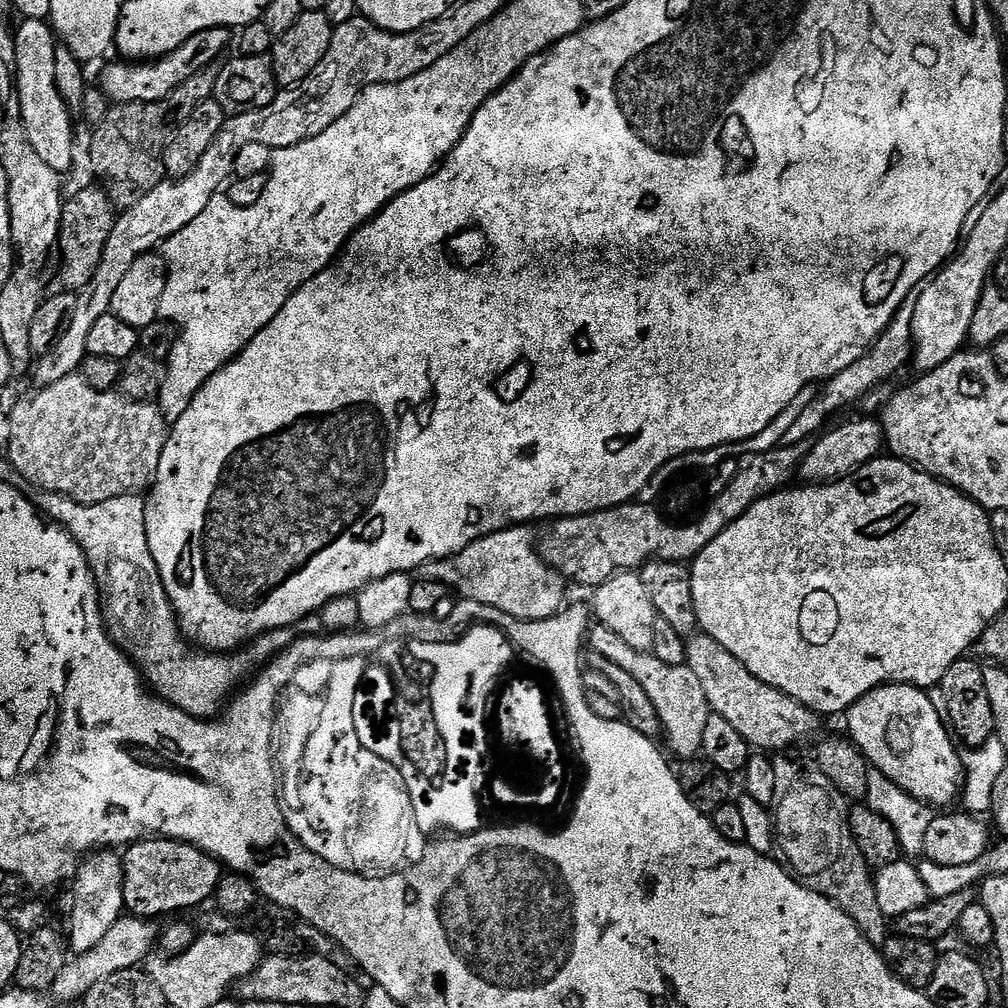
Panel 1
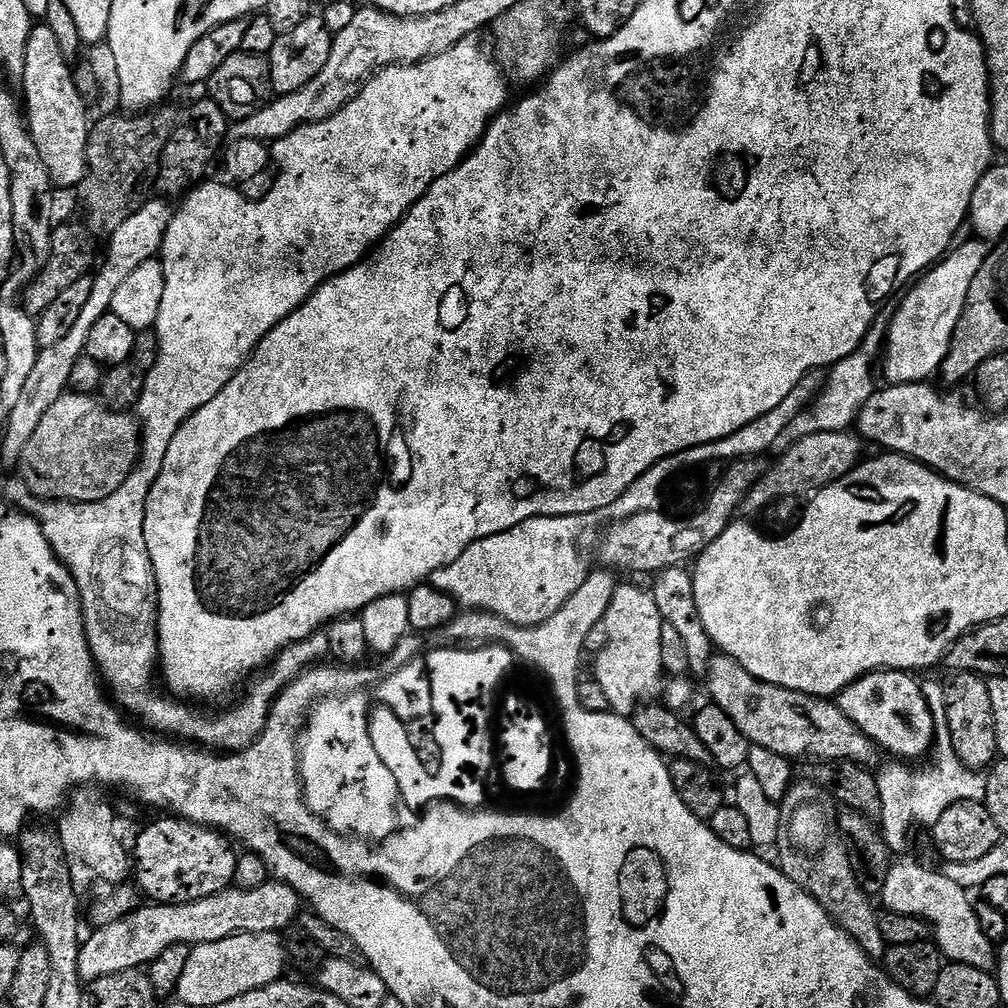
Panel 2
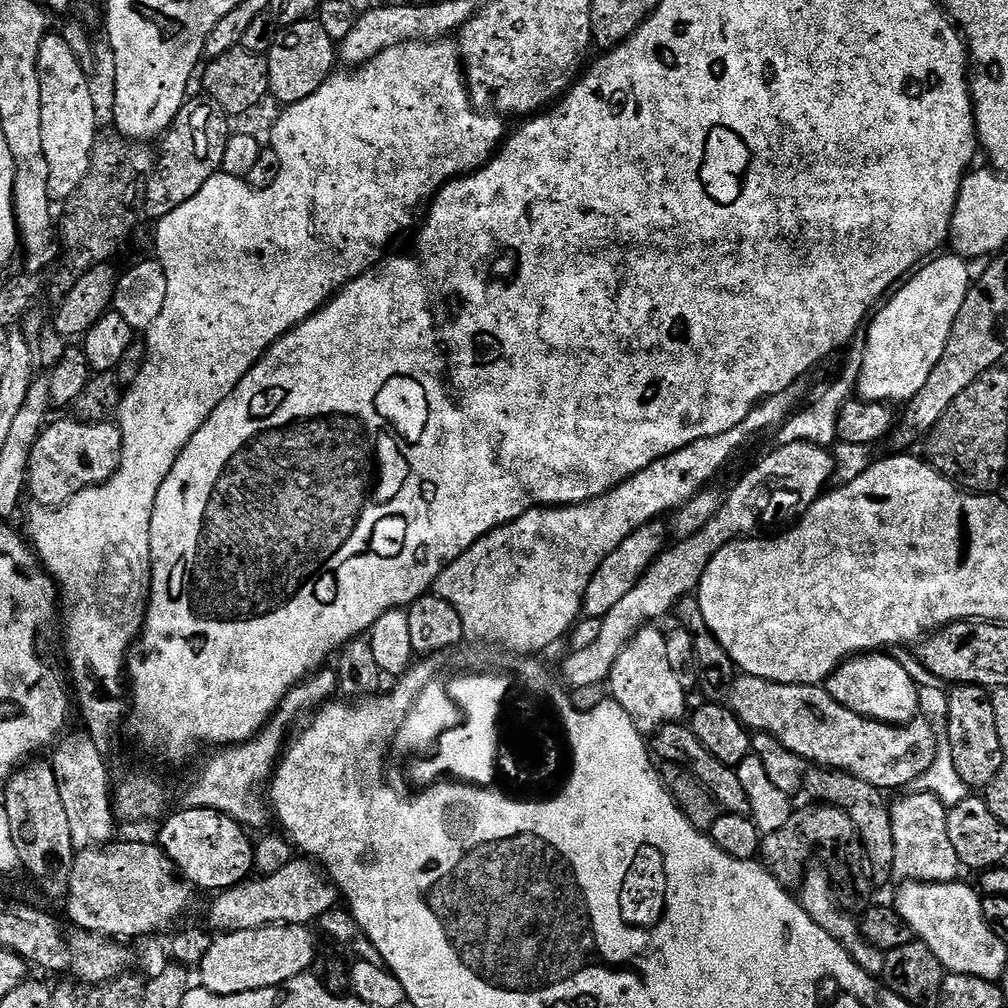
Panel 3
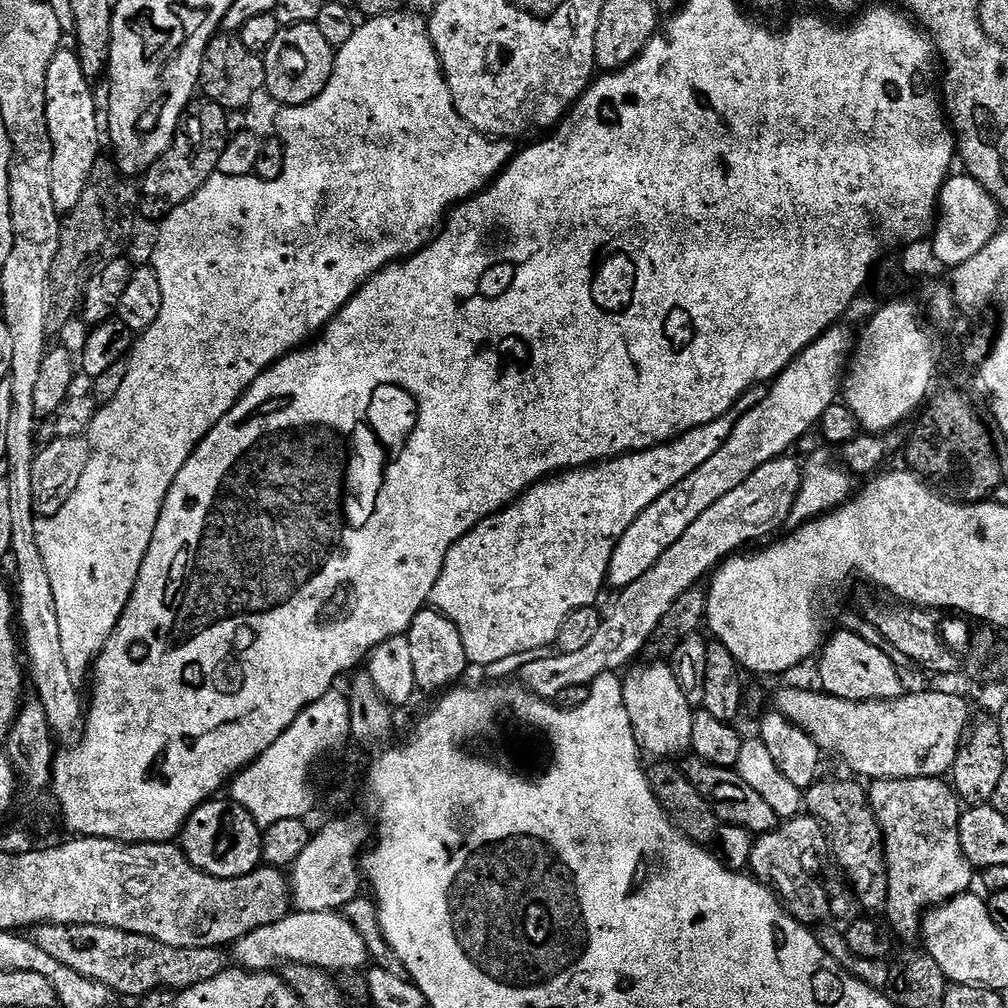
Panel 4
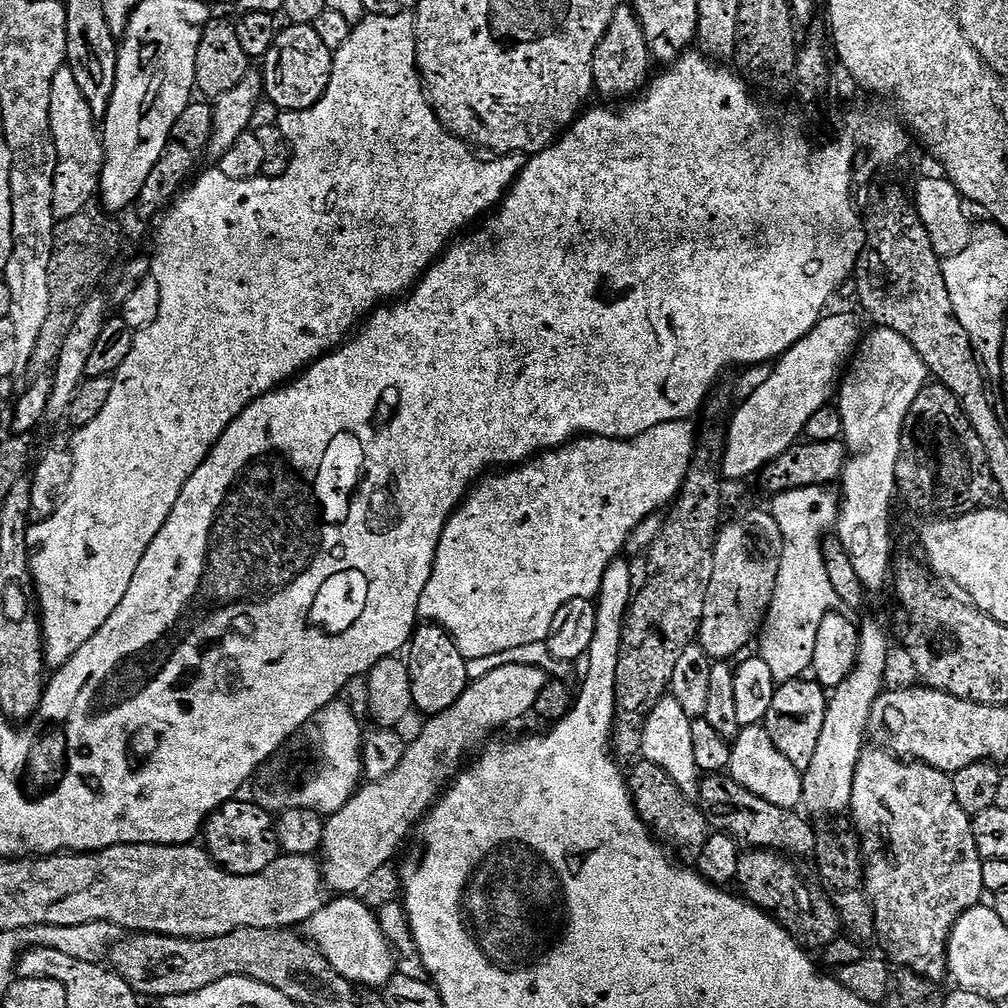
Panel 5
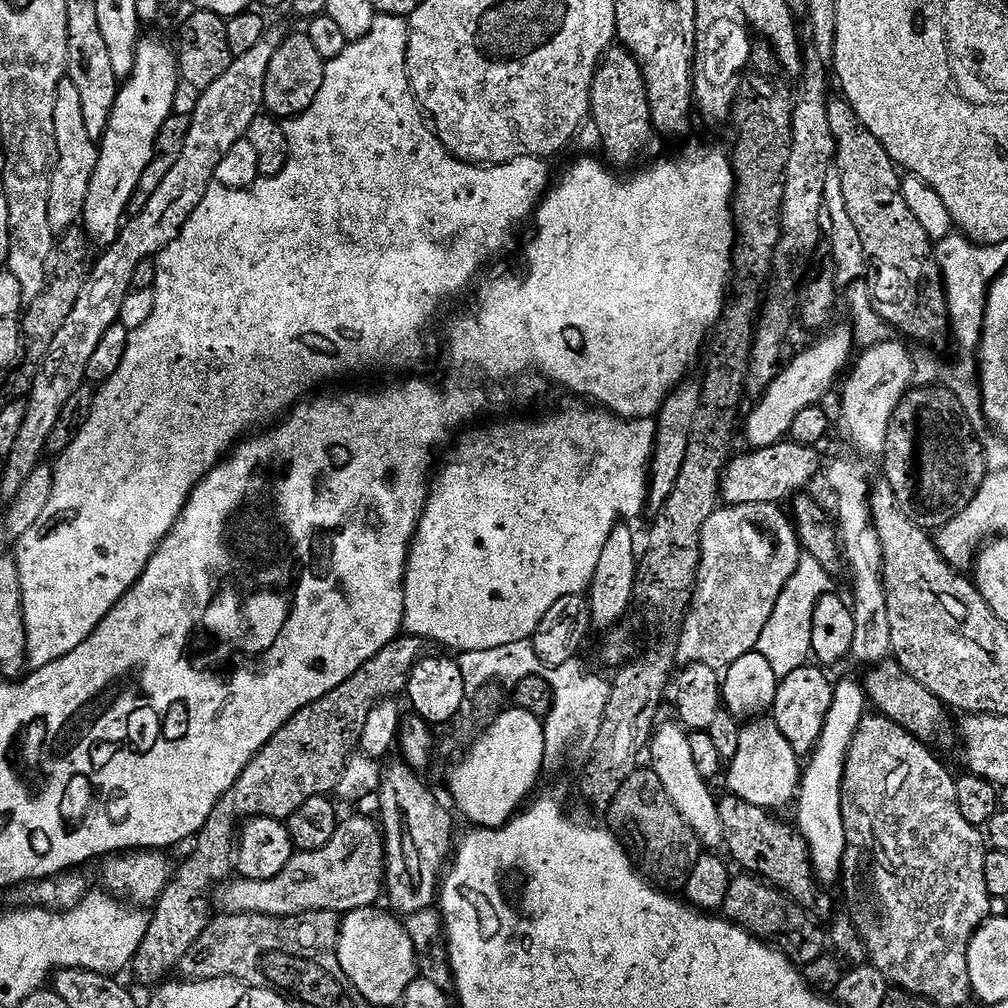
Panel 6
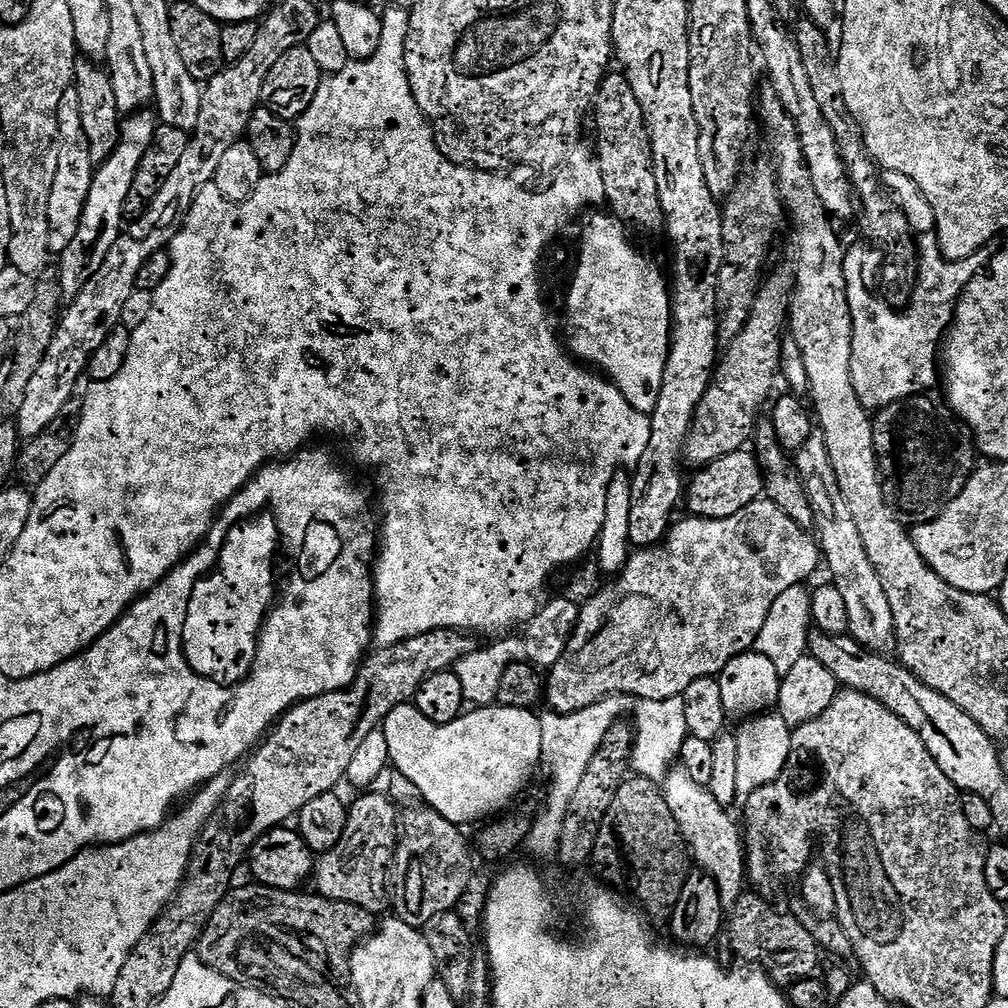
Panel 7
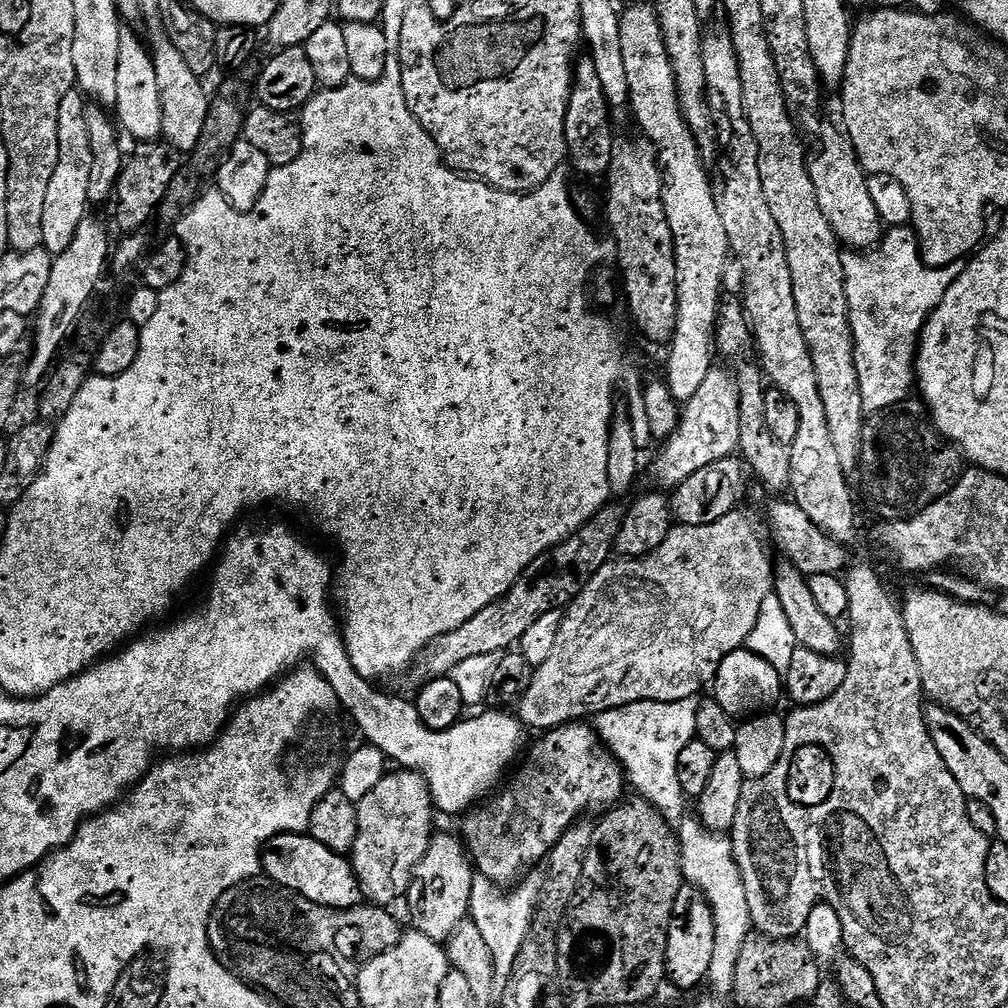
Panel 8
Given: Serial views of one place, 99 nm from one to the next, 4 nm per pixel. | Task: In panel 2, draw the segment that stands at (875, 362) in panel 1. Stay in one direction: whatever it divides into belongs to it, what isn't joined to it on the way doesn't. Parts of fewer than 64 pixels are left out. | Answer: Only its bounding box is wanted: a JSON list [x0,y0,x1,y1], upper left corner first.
[769,300,899,458]

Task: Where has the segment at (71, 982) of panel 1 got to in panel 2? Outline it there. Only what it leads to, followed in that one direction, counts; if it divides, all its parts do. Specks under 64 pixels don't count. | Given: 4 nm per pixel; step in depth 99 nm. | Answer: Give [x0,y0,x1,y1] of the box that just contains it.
[79,880,302,984]

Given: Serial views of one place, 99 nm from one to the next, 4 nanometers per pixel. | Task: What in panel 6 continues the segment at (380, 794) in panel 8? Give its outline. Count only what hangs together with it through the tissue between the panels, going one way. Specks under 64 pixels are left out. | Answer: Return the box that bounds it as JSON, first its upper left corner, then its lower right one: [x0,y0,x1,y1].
[220,816,386,916]

